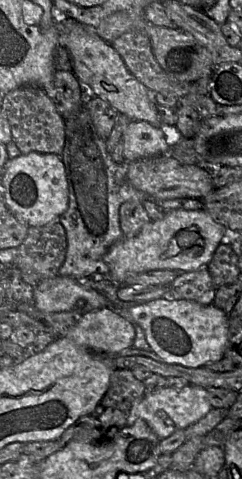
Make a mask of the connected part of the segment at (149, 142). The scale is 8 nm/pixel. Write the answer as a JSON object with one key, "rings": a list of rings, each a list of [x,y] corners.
{"rings":[[[131,121],[123,133],[123,155],[127,162],[166,155],[170,149],[161,126],[147,121]]]}

